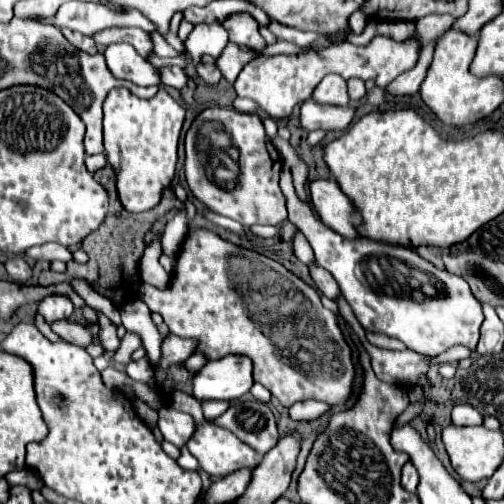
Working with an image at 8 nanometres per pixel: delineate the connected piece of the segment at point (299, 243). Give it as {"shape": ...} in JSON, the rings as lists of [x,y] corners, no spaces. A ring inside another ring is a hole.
{"shape":[[[296,234],[296,238],[294,238],[294,254],[296,254],[296,258],[298,258],[302,264],[306,264],[306,266],[316,264],[314,252],[312,252],[312,248],[308,246],[304,234]]]}

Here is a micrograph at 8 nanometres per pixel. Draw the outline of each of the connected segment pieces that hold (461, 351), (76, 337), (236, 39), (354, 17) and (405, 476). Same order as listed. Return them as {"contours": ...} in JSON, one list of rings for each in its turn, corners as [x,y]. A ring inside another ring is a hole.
{"contours":[[[[458,345],[450,348],[444,354],[431,357],[430,366],[442,363],[459,362],[462,359],[468,358],[471,351],[463,345]]],[[[56,320],[50,324],[52,332],[58,334],[62,340],[68,340],[68,342],[74,342],[78,346],[88,346],[92,342],[92,334],[88,328],[84,328],[82,324],[76,324],[76,322],[70,322],[70,320]]],[[[238,12],[230,14],[222,26],[230,34],[230,42],[238,44],[240,48],[250,48],[250,50],[262,50],[266,46],[266,40],[262,38],[258,30],[258,22],[254,20],[252,14],[248,12]],[[242,42],[252,42],[252,44],[242,44]]],[[[356,10],[349,18],[349,25],[352,31],[356,34],[360,34],[360,32],[364,30],[366,22],[368,22],[368,18],[366,18],[360,10]]],[[[406,462],[404,468],[402,468],[402,486],[408,490],[408,492],[416,492],[416,486],[418,486],[418,470],[414,470],[414,464],[412,462]]]]}

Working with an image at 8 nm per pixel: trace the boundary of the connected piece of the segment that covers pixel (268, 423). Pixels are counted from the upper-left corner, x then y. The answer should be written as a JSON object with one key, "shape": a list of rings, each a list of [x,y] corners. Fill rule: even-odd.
{"shape":[[[250,396],[232,400],[230,408],[214,420],[214,424],[232,430],[242,442],[246,442],[258,456],[264,456],[278,442],[276,418],[268,404],[262,404]]]}

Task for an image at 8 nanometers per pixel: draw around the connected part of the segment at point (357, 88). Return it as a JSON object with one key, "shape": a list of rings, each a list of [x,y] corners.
{"shape":[[[350,78],[347,81],[347,86],[350,100],[360,100],[364,96],[364,92],[366,92],[366,86],[364,86],[364,82],[360,78]]]}

